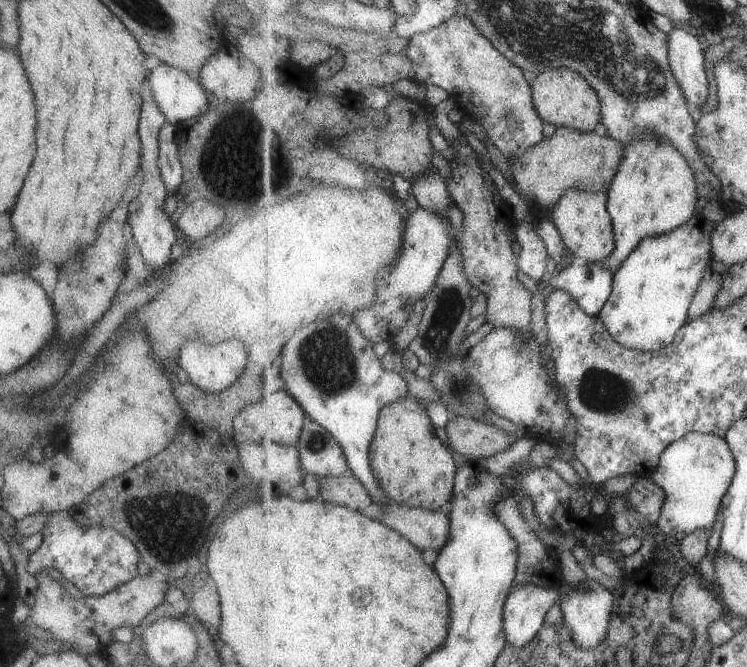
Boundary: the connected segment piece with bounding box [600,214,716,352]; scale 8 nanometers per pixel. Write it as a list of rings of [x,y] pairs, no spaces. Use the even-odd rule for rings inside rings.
[[[701,214],[680,226],[677,230],[654,237],[646,237],[632,254],[625,266],[615,273],[615,289],[600,317],[618,342],[630,349],[657,352],[667,349],[678,337],[680,330],[689,322],[696,292],[704,281],[707,269],[714,258],[713,239],[716,224],[706,220]]]

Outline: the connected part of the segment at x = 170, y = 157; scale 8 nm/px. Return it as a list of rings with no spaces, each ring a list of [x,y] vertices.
[[[166,122],[159,133],[158,169],[166,190],[176,194],[182,184],[182,166],[178,160],[178,144],[176,142],[176,125]]]

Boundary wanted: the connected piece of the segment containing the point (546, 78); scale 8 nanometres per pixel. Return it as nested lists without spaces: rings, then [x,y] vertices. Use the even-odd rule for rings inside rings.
[[[569,67],[546,68],[534,80],[533,94],[537,110],[547,124],[591,132],[603,121],[599,92],[583,73]]]

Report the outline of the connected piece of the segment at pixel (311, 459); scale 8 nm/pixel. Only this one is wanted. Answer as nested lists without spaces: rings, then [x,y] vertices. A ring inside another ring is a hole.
[[[309,420],[303,438],[298,443],[303,468],[317,478],[342,477],[351,473],[351,467],[340,442],[317,421]]]

